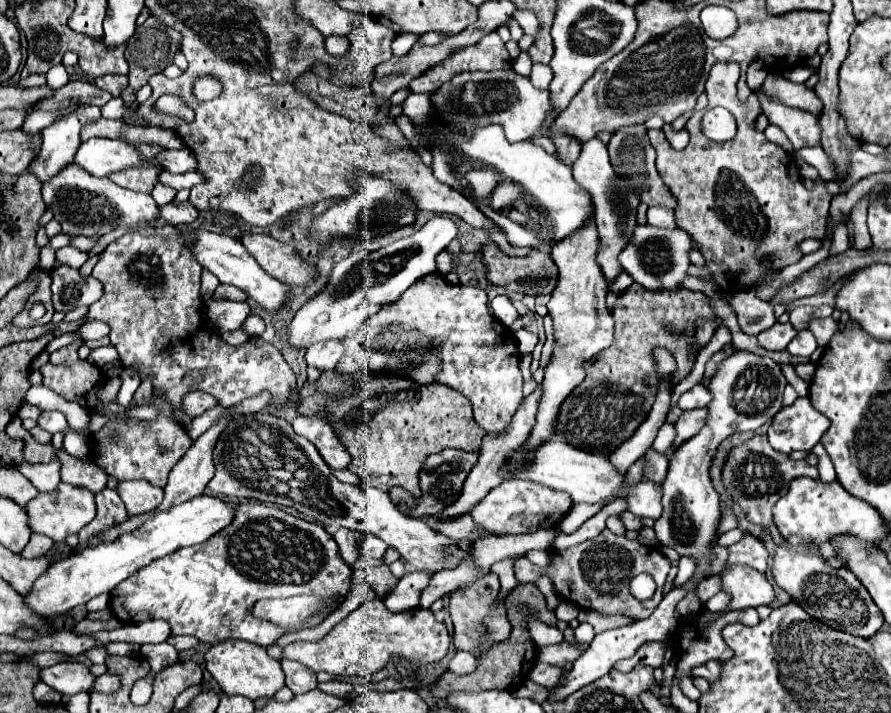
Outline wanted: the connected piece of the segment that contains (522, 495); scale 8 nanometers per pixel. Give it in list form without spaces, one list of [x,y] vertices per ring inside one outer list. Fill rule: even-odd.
[[[507,479],[501,485],[497,485],[497,489],[491,491],[479,505],[475,505],[475,509],[471,509],[471,517],[485,531],[519,535],[557,527],[565,513],[571,509],[571,505],[573,505],[571,497],[565,497],[565,493],[559,493],[547,485],[521,479]]]

